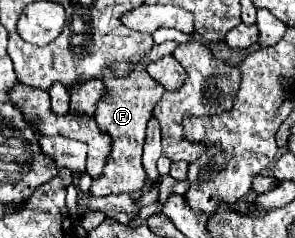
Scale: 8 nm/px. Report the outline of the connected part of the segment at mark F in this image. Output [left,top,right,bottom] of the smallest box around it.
[90,41,178,196]

